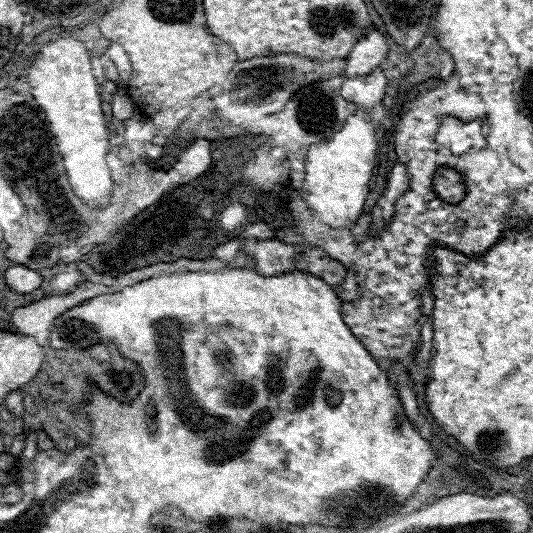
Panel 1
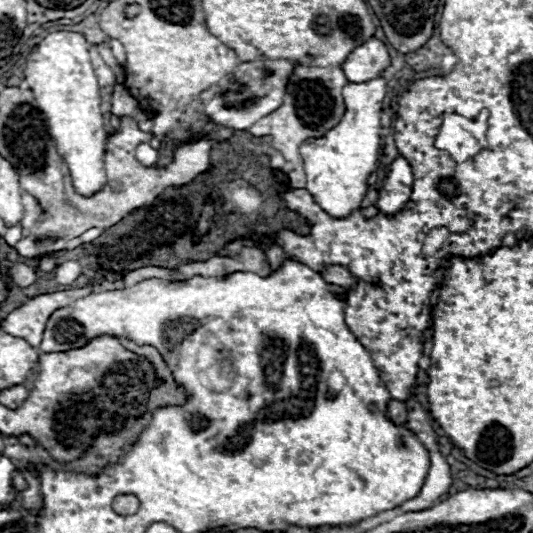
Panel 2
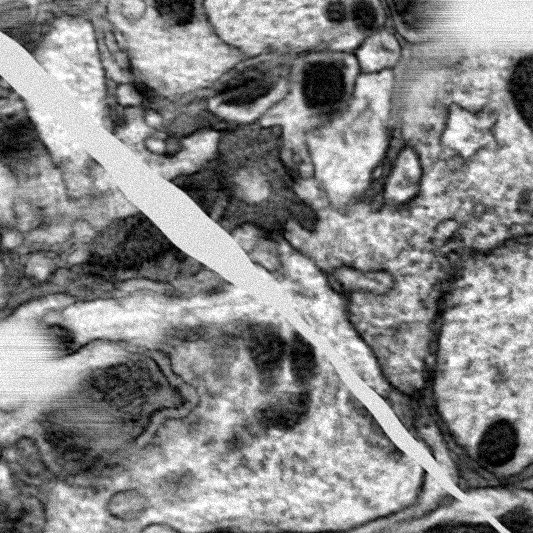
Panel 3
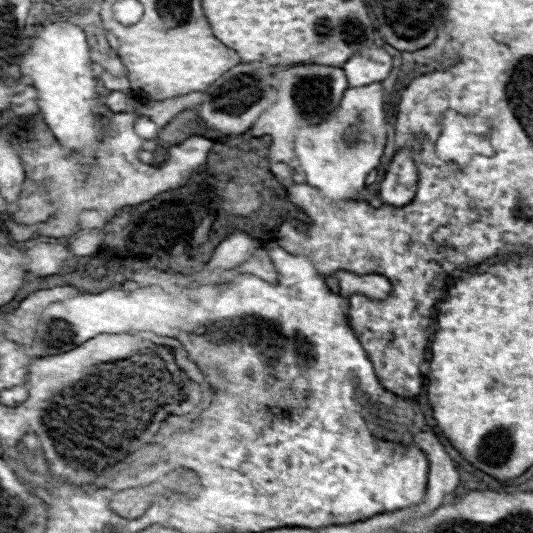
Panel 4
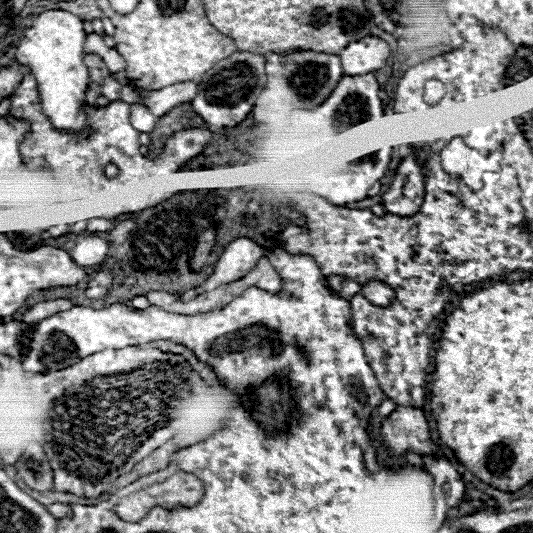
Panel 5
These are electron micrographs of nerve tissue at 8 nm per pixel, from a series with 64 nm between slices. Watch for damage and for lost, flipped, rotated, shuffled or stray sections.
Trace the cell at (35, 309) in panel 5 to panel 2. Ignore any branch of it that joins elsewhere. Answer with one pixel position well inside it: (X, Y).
(28, 322)

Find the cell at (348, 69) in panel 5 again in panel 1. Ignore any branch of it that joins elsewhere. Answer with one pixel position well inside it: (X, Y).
(368, 53)

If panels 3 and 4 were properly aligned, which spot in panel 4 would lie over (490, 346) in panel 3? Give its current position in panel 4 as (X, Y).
(482, 354)

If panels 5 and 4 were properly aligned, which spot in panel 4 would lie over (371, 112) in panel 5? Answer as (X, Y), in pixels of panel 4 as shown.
(375, 125)

